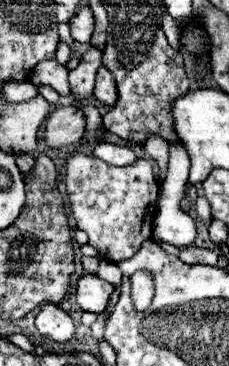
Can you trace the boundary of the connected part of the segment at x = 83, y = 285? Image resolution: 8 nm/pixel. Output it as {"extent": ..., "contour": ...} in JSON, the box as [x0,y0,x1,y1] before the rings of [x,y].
{"extent":[76,275,114,313],"contour":[[[84,275],[78,279],[76,287],[76,299],[82,311],[88,313],[104,313],[106,305],[110,301],[114,287],[108,281],[102,281],[98,275]]]}

